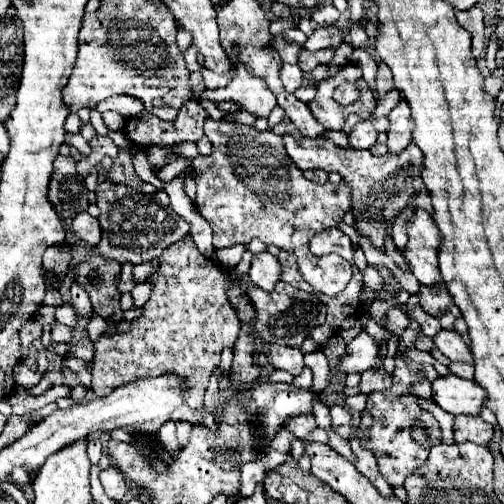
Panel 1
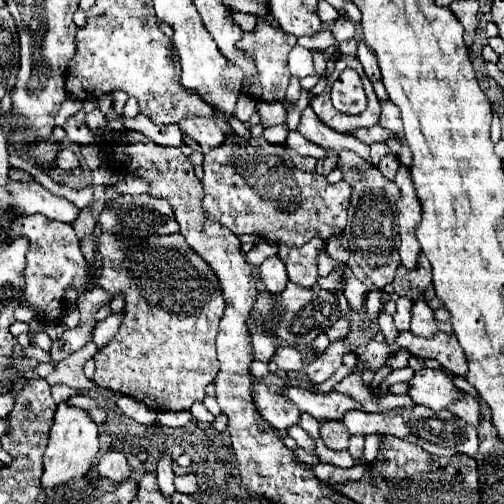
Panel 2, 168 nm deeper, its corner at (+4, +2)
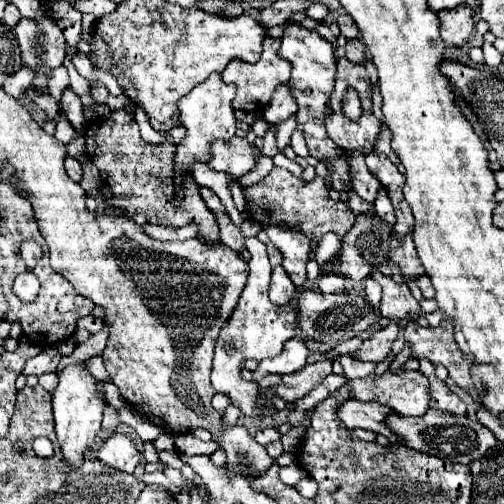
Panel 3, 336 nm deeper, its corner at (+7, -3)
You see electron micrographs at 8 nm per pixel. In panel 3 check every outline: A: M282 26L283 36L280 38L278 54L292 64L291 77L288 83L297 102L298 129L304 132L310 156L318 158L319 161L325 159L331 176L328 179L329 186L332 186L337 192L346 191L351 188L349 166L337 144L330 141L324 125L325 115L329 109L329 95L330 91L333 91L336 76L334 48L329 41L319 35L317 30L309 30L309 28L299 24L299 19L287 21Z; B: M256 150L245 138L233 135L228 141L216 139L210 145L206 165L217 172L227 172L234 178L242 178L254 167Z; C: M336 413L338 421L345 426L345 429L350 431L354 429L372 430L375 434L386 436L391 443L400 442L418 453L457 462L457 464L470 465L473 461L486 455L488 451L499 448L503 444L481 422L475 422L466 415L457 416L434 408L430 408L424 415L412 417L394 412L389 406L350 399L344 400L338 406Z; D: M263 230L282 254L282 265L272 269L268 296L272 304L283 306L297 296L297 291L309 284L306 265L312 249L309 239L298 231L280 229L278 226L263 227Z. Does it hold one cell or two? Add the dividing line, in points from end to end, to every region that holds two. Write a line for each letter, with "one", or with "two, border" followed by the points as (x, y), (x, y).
A: one
B: one
C: two, border (391, 410), (385, 417), (385, 426), (399, 441)
D: two, border (282, 265), (281, 267), (289, 280), (299, 289)

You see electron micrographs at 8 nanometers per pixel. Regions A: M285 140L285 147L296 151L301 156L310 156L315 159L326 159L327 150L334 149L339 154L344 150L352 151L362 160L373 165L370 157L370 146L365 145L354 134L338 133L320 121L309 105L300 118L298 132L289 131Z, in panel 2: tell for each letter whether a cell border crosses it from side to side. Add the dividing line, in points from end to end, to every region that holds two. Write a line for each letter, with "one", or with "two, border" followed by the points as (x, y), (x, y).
A: two, border (298, 132), (312, 142), (326, 150)

